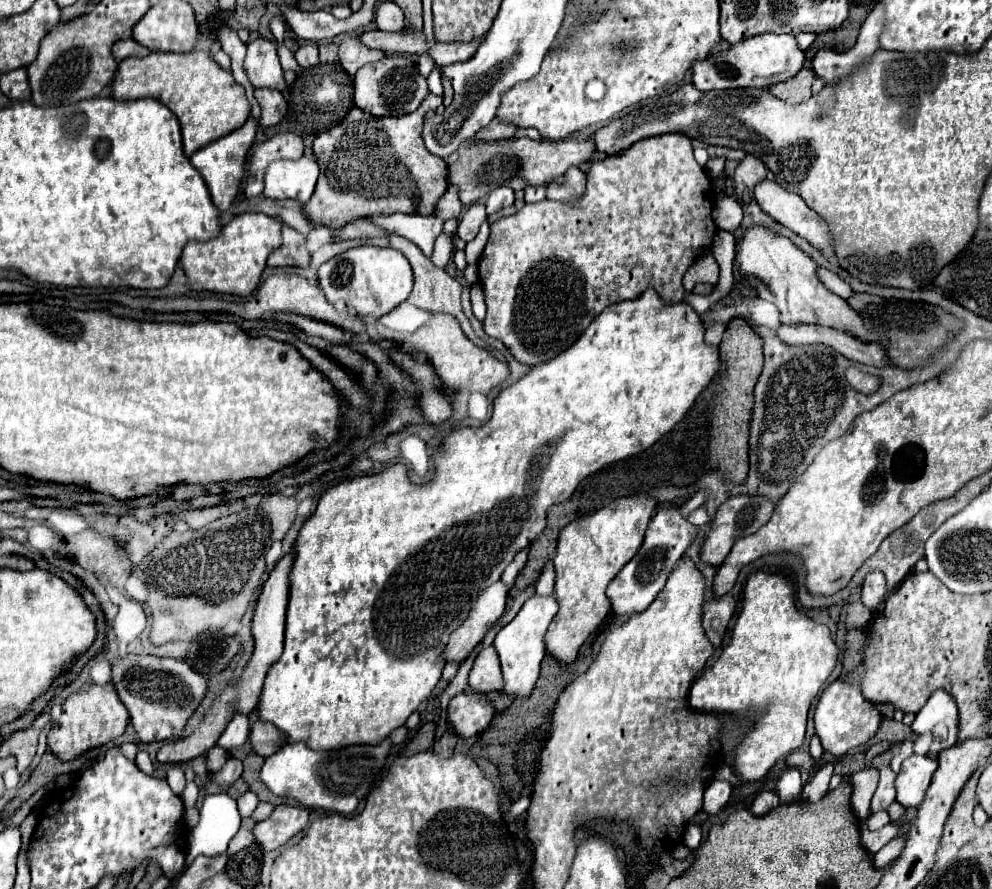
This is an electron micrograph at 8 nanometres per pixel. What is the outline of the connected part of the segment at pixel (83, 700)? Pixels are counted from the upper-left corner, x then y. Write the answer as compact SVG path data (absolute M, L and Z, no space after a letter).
M91 684L87 690L75 692L65 700L65 704L61 706L61 716L55 720L47 734L47 744L59 760L73 760L93 746L101 746L119 738L125 732L127 722L127 708L119 700L115 688L111 684Z

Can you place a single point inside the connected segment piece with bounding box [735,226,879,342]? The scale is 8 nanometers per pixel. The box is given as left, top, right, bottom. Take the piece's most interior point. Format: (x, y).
(779, 271)

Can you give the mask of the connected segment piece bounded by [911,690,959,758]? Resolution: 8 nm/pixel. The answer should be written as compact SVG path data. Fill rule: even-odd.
M935 690L927 704L917 712L911 730L915 734L933 734L929 756L937 756L941 750L951 748L957 742L957 704L945 690Z

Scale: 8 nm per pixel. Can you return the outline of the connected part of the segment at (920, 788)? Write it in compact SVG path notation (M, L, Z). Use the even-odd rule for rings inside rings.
M909 756L903 760L901 770L895 778L897 802L905 808L919 806L923 802L925 790L931 784L931 776L937 770L937 760L929 756Z

